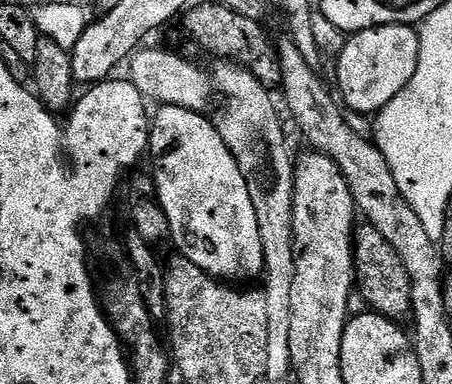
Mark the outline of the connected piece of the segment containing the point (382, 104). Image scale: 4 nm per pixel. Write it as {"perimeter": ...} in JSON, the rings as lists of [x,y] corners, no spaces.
{"perimeter":[[[392,24],[391,26],[378,26],[351,33],[344,44],[344,50],[336,57],[338,63],[338,90],[342,93],[341,101],[347,107],[351,106],[358,114],[377,115],[379,110],[383,110],[390,101],[393,100],[401,90],[412,80],[416,72],[416,64],[420,60],[420,36],[418,30],[413,25],[401,26]]]}

